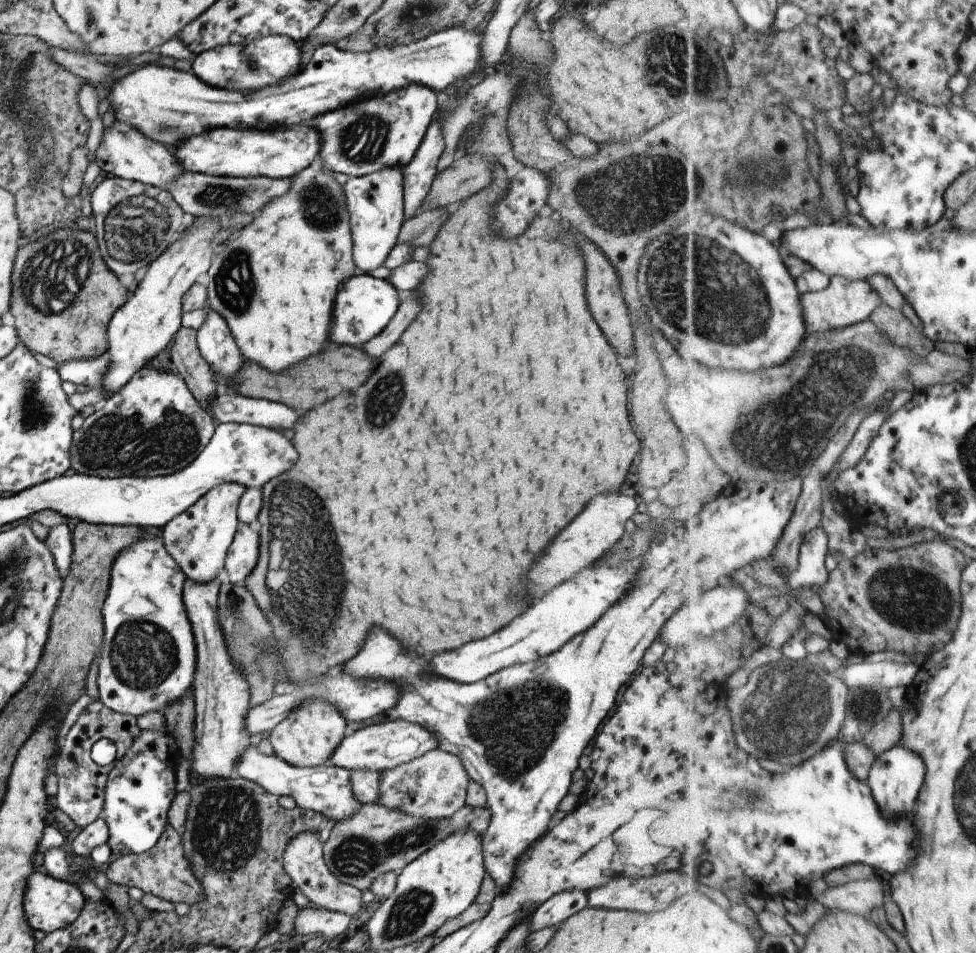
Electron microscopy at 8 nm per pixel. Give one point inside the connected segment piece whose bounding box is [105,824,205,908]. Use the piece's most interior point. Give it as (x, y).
(164, 870)

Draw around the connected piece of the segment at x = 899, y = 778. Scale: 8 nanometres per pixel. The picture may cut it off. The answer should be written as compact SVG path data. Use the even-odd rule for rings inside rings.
M900 744L877 758L868 783L885 816L890 819L902 819L916 812L916 802L926 782L924 776L926 776L926 764L922 756Z

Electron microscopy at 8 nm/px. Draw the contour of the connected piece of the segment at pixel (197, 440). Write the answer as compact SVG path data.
M146 366L146 368L142 368L136 372L129 382L116 394L112 395L106 402L98 406L94 414L84 419L82 426L74 431L72 446L70 447L71 467L74 468L76 472L82 473L83 475L99 477L121 477L136 474L139 477L159 477L169 475L185 469L191 462L194 462L194 459L210 442L218 425L219 423L215 421L215 418L211 415L208 408L204 408L192 392L190 392L190 389L187 387L187 384L183 381L181 376L174 374L172 370L168 370L168 372L159 371Z

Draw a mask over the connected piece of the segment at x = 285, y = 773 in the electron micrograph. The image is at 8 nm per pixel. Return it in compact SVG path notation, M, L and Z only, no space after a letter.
M249 745L247 751L237 762L234 777L242 777L255 782L277 797L290 795L298 807L322 813L336 822L344 821L355 815L361 808L361 802L355 797L351 787L351 772L342 767L320 765L317 767L295 767L284 760L278 760L276 754L260 754L257 746Z

